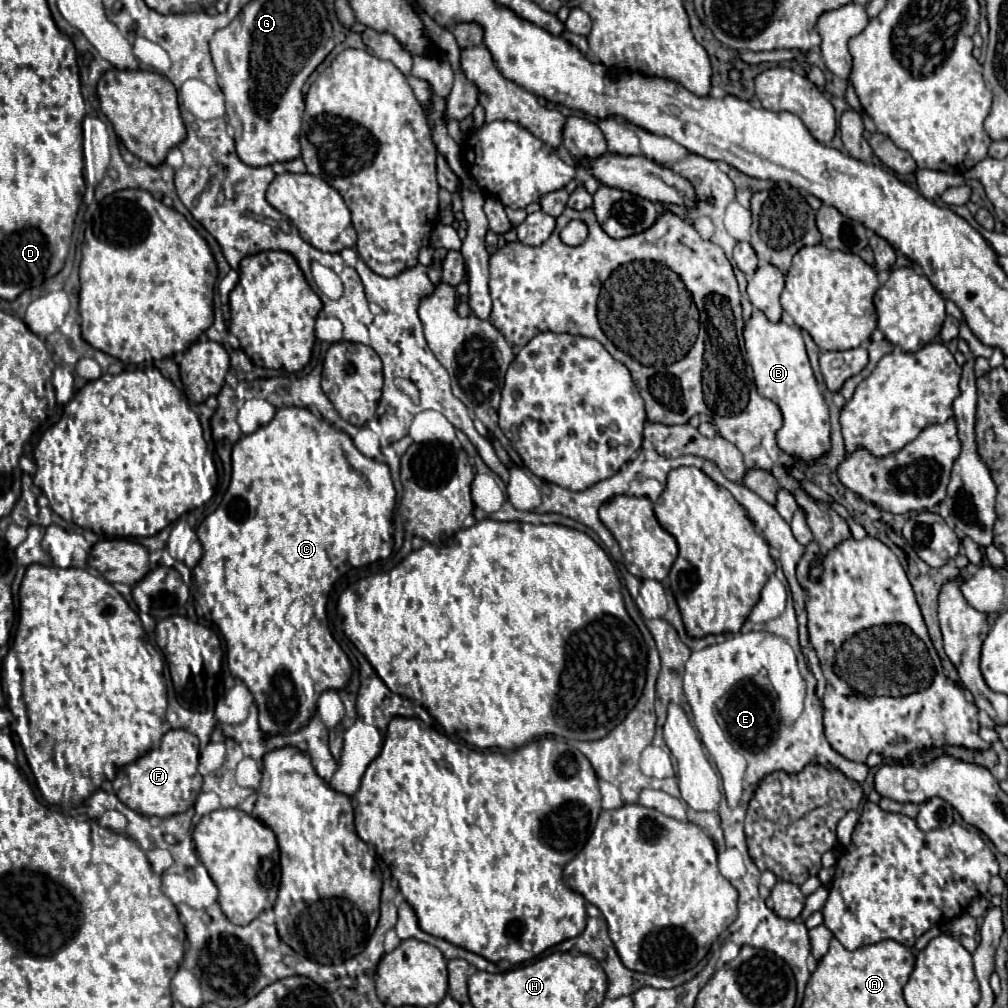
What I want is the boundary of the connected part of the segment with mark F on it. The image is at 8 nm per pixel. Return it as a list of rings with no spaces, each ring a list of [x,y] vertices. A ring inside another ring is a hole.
[[[171,729],[161,739],[161,749],[149,751],[145,757],[129,763],[127,769],[117,773],[113,787],[117,797],[133,811],[145,817],[169,817],[175,813],[185,813],[193,807],[195,797],[201,793],[203,777],[197,771],[199,765],[199,739],[183,729]],[[117,779],[121,779],[121,787],[117,789]]]

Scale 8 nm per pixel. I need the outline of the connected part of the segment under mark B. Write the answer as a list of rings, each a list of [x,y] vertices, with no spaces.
[[[759,309],[745,321],[745,349],[753,367],[757,391],[775,401],[783,413],[783,427],[777,431],[777,445],[799,459],[817,459],[829,449],[829,407],[819,393],[801,329],[785,321],[771,323]]]

